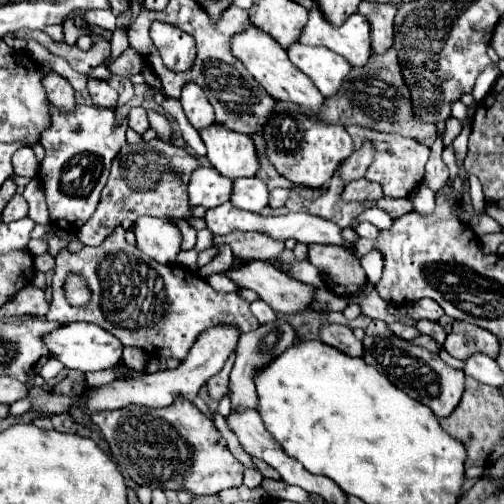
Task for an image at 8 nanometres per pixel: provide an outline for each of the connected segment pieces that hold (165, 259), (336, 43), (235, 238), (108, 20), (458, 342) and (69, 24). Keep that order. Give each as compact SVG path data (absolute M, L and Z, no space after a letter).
M140 217L134 221L136 247L164 265L174 265L180 253L182 235L174 223L158 217Z
M312 7L300 43L312 47L326 47L346 57L354 67L364 67L364 63L368 63L372 55L370 27L360 13L350 15L342 27L334 27L324 19L324 15L316 13L316 9Z
M232 233L232 235L212 235L214 245L228 245L232 247L234 257L238 259L266 259L272 261L274 257L284 251L282 241L266 239L262 233Z
M106 9L106 11L90 11L90 13L84 13L84 17L86 17L86 21L90 25L98 25L98 27L102 27L106 31L114 31L116 17L114 17L114 13L110 9Z
M454 321L452 333L446 337L444 349L460 361L468 359L474 353L484 353L496 359L496 355L500 353L500 339L490 331L484 331L482 327L474 327L472 323Z
M68 17L62 27L64 27L64 39L66 39L66 43L68 45L74 45L76 39L80 37L80 27L76 27L76 23L74 23L72 17Z

